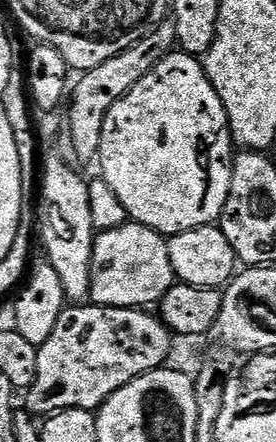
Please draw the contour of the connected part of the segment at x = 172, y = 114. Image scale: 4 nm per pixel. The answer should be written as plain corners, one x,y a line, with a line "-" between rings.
174,51
164,57
150,73
143,75
143,79
139,79
139,83
135,83
135,87
131,87
131,91
127,91
127,95
120,97
115,103
115,107
111,107
111,111
107,111
107,119
103,123
103,139
99,154
99,162
101,161
99,173
107,183
111,183
111,191
115,191
115,195
119,195
123,207
127,207
130,218
136,224
146,225
148,229
153,229
166,238
170,238
177,233
191,231
195,227
212,225
220,218
223,207
227,203
227,195
231,191
234,156
235,146
233,138
229,136
227,111
223,107
223,99
219,99
215,87
211,87
211,83
207,79
204,64
189,53

